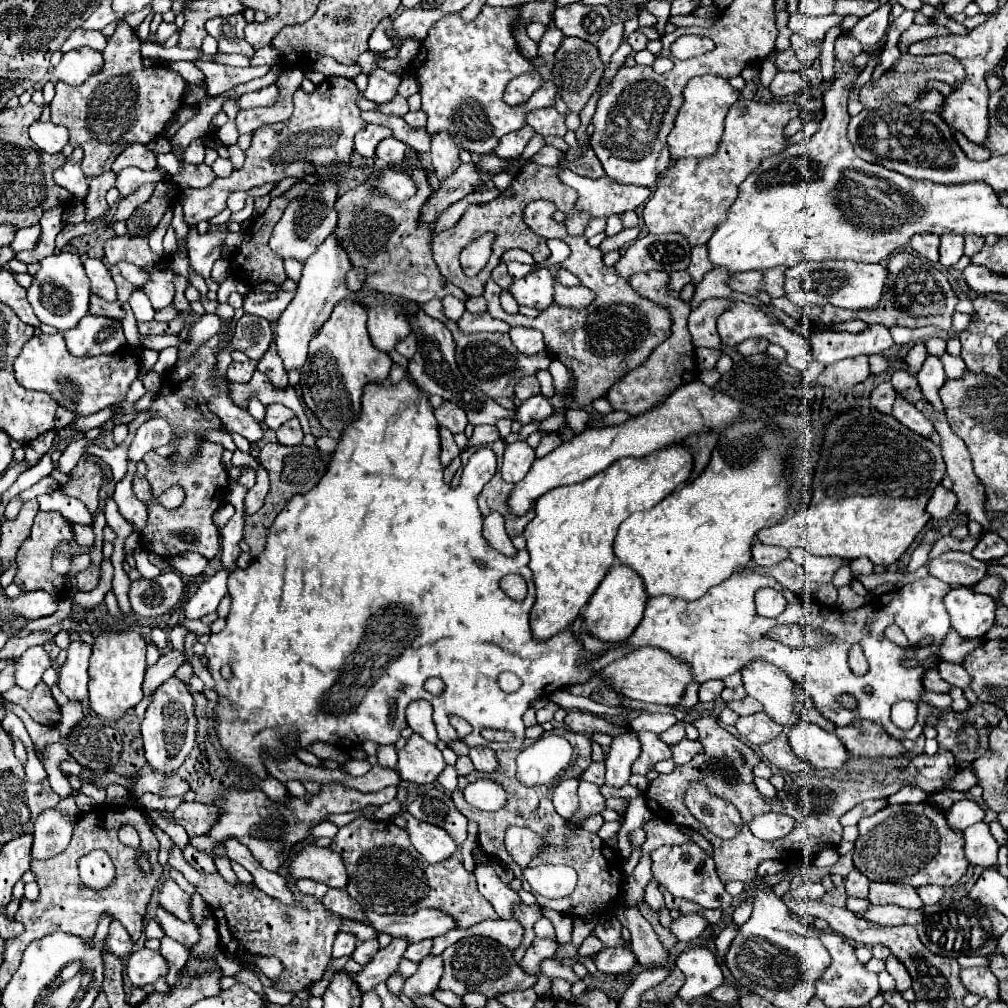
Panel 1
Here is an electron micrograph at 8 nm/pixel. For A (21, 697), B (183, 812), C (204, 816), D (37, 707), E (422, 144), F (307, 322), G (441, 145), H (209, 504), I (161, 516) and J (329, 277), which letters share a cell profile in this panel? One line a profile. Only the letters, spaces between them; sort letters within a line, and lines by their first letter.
A D
B C
E
F J
G
H I

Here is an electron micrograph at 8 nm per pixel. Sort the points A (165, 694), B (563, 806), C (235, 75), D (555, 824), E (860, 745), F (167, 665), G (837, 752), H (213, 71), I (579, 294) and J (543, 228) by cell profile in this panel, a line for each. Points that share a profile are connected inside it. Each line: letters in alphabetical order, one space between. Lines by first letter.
A
B
C H
D
E
F
G
I
J

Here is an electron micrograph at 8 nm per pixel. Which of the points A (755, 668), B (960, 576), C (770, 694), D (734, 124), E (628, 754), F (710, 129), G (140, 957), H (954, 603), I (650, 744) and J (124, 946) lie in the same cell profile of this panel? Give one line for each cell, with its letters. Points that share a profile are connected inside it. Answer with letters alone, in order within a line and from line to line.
A C
B
D
E
F
G
H
I
J

